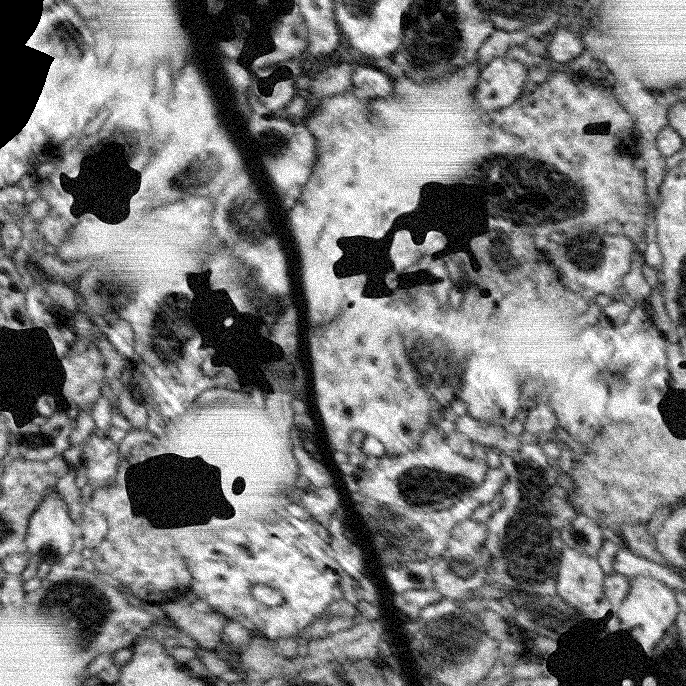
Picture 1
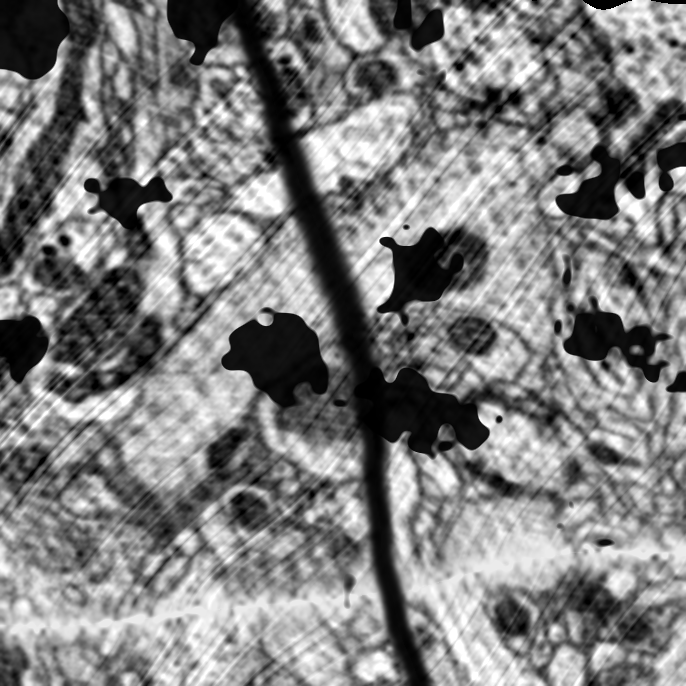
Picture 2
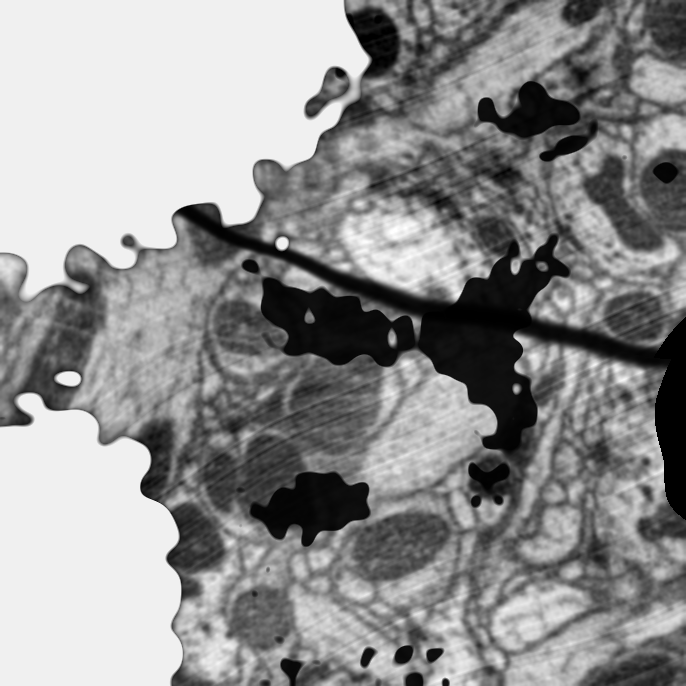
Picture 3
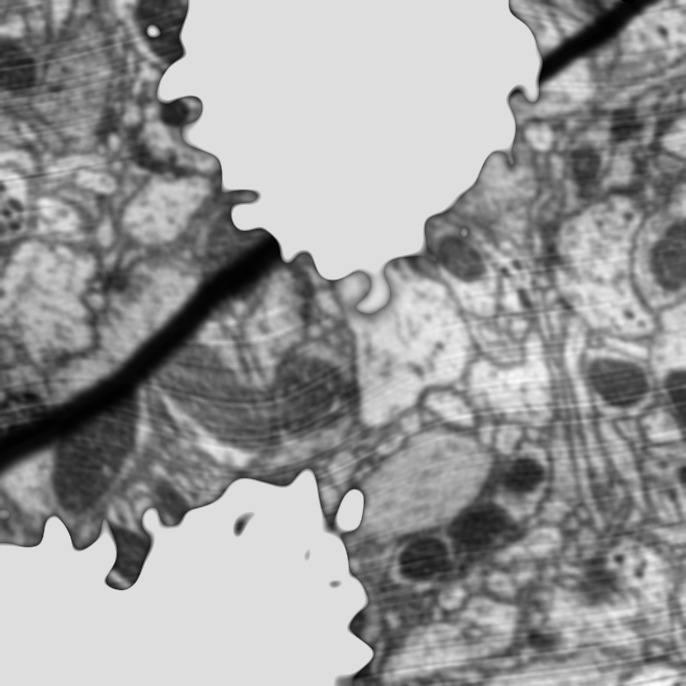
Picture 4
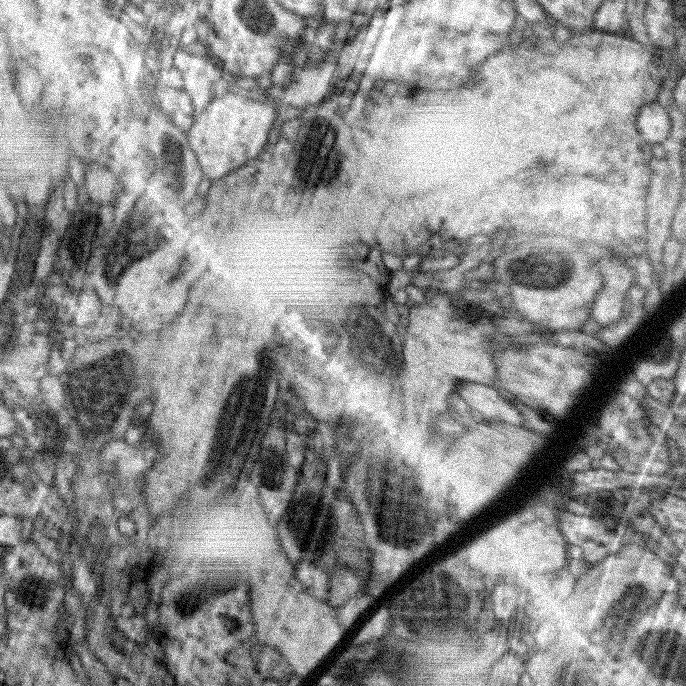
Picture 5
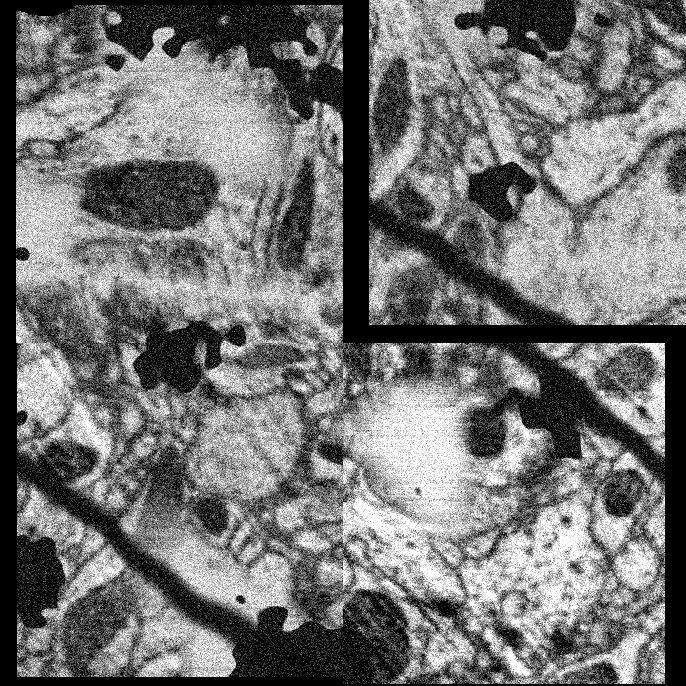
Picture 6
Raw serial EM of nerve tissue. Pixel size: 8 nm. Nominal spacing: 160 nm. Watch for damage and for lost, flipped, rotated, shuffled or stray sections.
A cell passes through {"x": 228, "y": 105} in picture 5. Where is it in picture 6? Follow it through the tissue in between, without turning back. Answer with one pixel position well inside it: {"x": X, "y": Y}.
{"x": 541, "y": 241}

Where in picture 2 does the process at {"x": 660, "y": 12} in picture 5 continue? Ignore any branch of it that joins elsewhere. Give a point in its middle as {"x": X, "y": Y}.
{"x": 573, "y": 131}

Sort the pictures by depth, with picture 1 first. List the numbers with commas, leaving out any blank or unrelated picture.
1, 6, 2, 5, 4, 3

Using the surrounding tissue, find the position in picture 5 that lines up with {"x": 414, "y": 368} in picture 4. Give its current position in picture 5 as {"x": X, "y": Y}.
{"x": 462, "y": 367}

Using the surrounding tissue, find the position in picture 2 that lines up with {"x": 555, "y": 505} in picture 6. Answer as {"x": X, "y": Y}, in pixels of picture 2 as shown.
{"x": 180, "y": 574}

